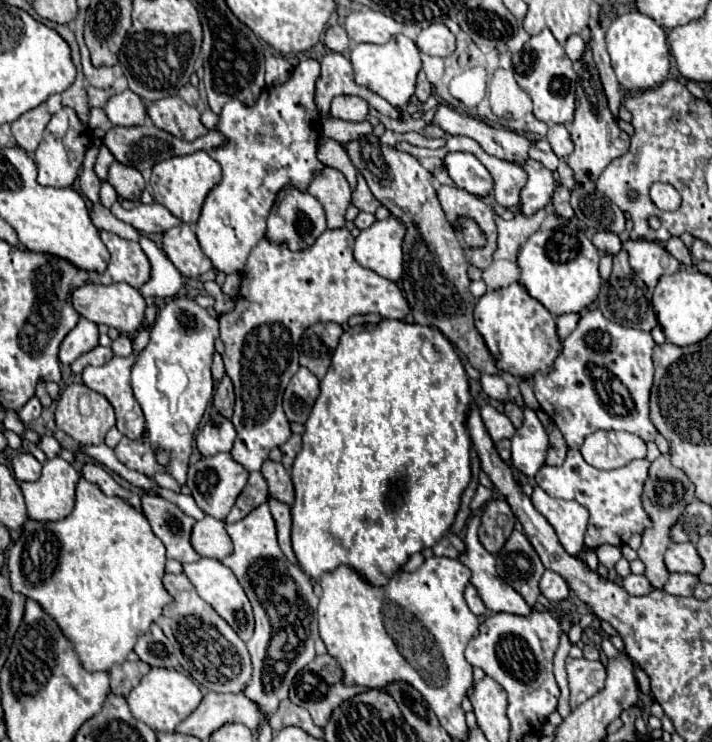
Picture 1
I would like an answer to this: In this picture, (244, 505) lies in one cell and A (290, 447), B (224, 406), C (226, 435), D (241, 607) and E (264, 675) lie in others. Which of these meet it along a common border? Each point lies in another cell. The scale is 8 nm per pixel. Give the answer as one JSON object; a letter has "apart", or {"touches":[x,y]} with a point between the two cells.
{"A":"apart","B":"apart","C":"apart","D":"apart","E":{"touches":[247,513]}}

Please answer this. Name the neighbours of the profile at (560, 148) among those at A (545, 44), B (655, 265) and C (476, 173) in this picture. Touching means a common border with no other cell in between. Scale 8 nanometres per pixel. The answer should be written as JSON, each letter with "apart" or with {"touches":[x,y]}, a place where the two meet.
{"A":{"touches":[558,123]},"B":"apart","C":"apart"}

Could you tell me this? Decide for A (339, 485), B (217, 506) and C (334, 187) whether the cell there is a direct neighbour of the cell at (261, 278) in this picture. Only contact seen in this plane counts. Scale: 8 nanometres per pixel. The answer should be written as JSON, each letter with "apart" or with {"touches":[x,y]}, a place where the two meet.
{"A":{"touches":[392,318]},"B":{"touches":[239,463]},"C":{"touches":[335,227]}}

